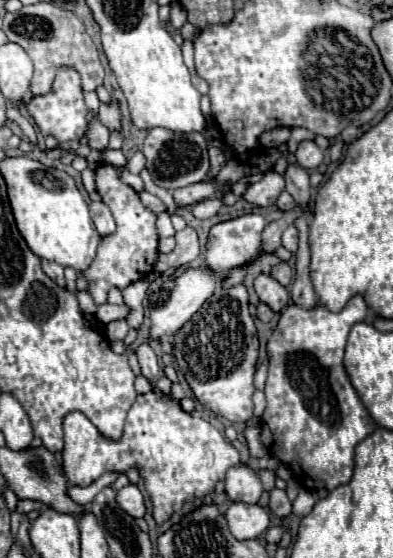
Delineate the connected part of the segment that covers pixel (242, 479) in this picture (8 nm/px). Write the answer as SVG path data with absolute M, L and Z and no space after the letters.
M245 463L231 467L225 477L225 493L231 501L243 501L243 503L257 503L263 487L253 469L249 469Z

